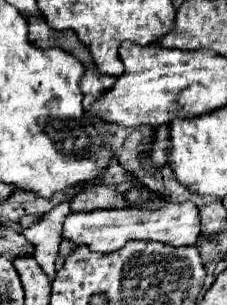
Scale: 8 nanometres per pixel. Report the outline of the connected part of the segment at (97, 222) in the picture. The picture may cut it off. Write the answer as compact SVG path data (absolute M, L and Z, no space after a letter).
M166 201L156 211L146 209L96 209L92 213L70 213L64 221L62 237L74 241L76 245L88 245L92 251L118 251L130 239L144 239L144 241L160 241L172 247L186 247L196 245L200 237L200 215L194 203L172 203Z

